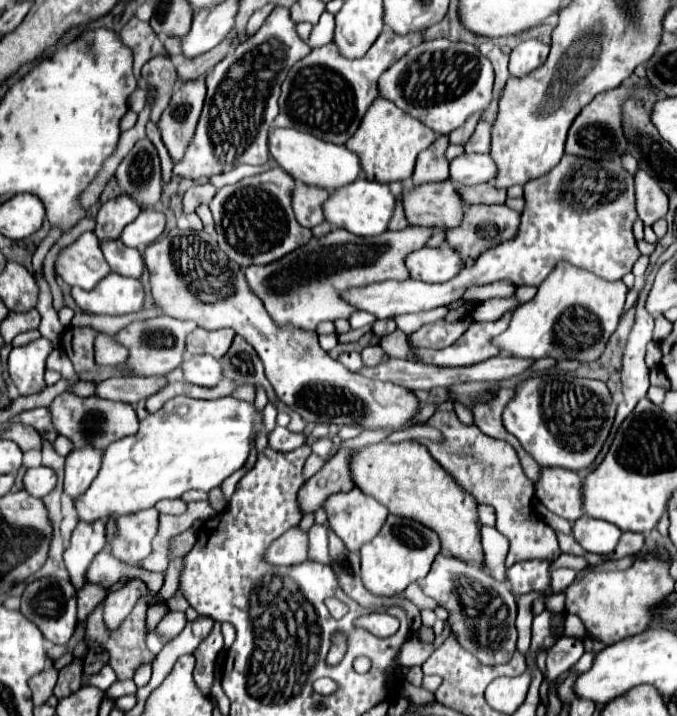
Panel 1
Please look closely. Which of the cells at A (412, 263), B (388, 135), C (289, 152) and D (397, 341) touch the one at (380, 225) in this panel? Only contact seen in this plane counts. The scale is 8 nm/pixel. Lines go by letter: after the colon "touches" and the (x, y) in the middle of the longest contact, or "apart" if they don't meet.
A: apart
B: touches (376, 181)
C: touches (345, 184)
D: apart

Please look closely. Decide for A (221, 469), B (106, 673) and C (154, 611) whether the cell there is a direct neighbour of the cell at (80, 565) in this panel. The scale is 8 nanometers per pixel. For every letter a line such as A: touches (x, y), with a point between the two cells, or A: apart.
A: touches (93, 522)
B: apart
C: apart

